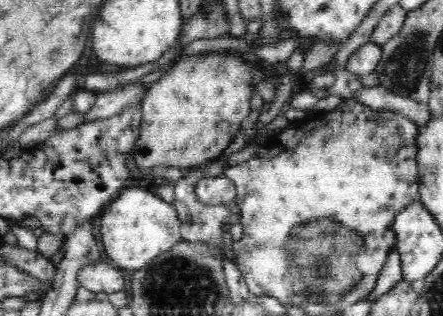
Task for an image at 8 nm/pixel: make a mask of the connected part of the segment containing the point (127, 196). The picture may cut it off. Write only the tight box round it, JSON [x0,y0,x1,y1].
[97,188,183,270]

